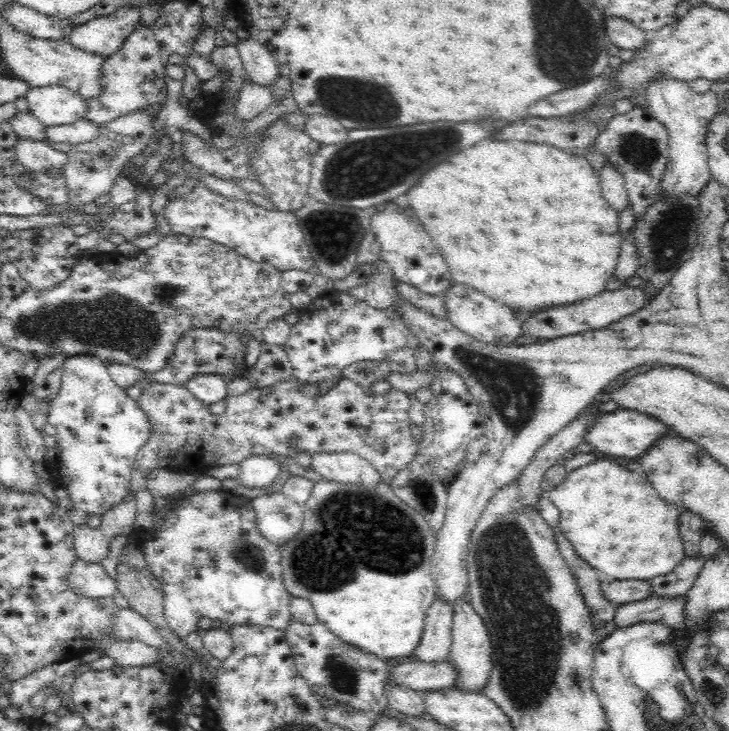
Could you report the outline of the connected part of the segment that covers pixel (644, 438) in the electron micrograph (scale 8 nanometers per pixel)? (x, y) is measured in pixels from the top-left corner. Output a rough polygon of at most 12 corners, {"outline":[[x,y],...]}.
{"outline":[[632,410],[604,413],[585,441],[636,458],[673,430]]}

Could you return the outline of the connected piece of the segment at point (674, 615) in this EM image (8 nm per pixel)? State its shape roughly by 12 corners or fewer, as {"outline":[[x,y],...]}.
{"outline":[[650,596],[621,605],[620,628],[659,622],[682,631],[683,596]]}

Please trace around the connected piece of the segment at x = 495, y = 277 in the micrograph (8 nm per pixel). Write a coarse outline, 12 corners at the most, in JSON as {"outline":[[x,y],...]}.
{"outline":[[484,139],[404,194],[452,283],[515,310],[604,291],[584,157]]}

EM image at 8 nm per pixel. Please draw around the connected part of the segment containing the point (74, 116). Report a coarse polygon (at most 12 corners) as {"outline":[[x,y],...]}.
{"outline":[[60,85],[31,87],[28,112],[44,126],[85,118],[88,105]]}

